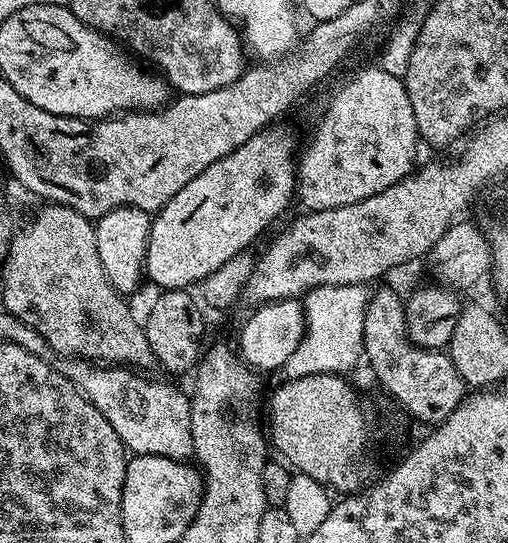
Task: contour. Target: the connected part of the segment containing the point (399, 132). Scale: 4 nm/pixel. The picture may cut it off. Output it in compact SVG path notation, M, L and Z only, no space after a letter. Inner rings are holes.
M380 66L366 68L335 90L334 97L327 102L326 109L306 144L306 149L303 152L301 149L296 160L297 203L302 203L303 209L319 212L372 198L372 194L388 190L388 186L400 182L415 171L414 155L418 152L418 144L420 145L420 137L416 114L412 114L412 102L408 102L405 79L388 74Z

